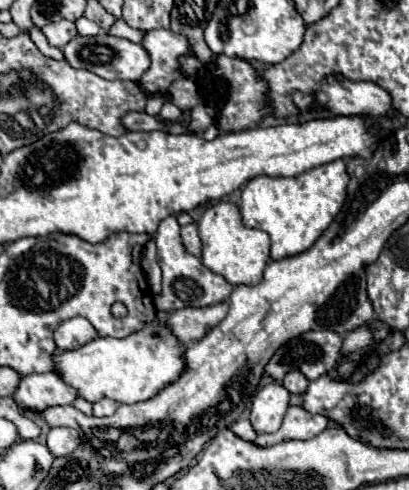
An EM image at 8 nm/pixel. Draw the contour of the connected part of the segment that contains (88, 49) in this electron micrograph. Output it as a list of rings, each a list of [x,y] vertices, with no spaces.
[[[103,34],[103,36],[75,36],[65,48],[65,60],[73,66],[73,68],[81,68],[81,70],[89,70],[101,78],[107,78],[107,80],[133,80],[137,82],[143,72],[149,68],[151,60],[149,60],[149,54],[143,50],[141,44],[133,44],[125,38],[115,38],[115,36],[109,36],[109,34]]]

